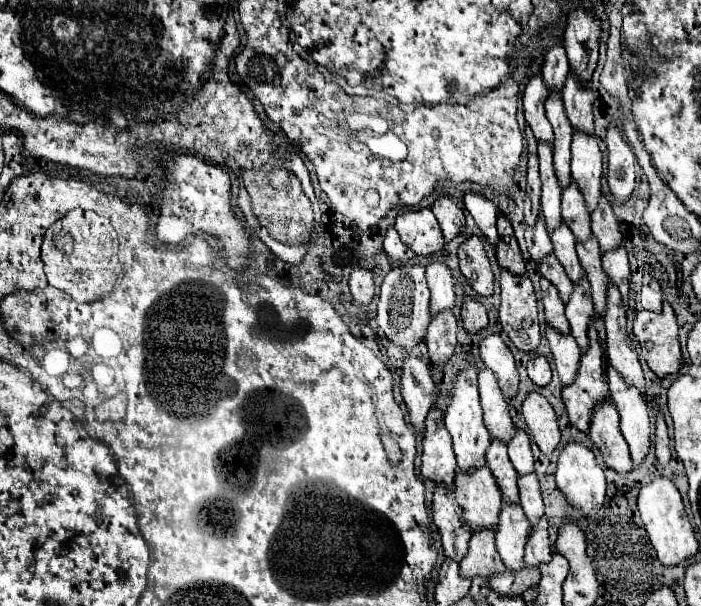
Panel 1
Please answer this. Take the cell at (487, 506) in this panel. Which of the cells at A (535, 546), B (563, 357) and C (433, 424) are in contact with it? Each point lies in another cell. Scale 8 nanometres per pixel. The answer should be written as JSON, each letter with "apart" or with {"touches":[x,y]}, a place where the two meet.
{"A":"apart","B":"apart","C":{"touches":[454,478]}}

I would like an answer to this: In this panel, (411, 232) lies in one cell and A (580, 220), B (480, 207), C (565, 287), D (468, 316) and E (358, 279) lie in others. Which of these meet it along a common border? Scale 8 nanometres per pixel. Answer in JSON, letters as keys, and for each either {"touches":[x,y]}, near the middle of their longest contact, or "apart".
{"A":"apart","B":"apart","C":"apart","D":"apart","E":"apart"}

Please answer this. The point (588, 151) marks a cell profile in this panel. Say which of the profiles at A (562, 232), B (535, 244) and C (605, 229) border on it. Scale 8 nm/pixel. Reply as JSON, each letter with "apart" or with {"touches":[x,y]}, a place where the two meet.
{"A":"apart","B":"apart","C":{"touches":[597,203]}}

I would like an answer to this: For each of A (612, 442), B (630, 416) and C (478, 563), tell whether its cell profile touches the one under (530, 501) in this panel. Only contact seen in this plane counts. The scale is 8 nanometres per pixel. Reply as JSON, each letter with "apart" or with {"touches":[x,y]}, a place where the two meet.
{"A":"apart","B":"apart","C":"apart"}

